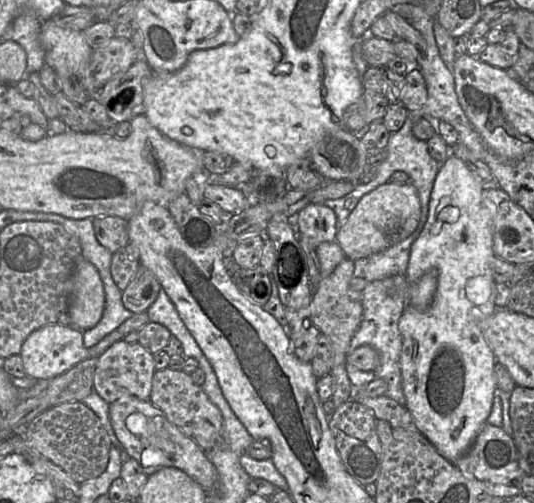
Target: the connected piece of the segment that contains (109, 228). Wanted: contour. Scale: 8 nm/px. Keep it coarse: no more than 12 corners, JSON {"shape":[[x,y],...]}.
{"shape":[[92,218],[97,241],[111,253],[129,243],[128,221]]}

